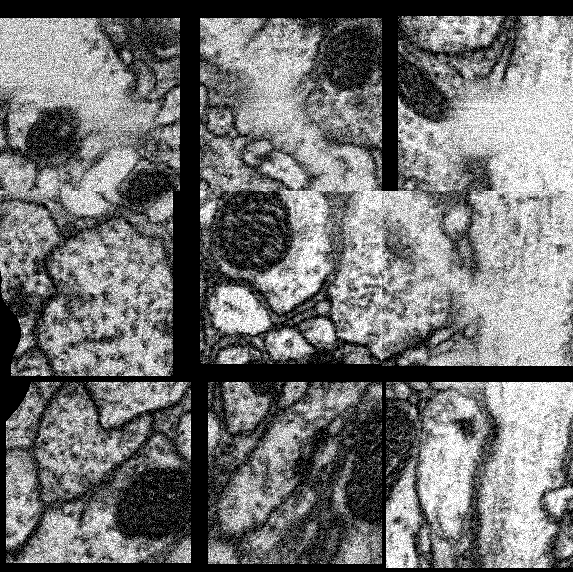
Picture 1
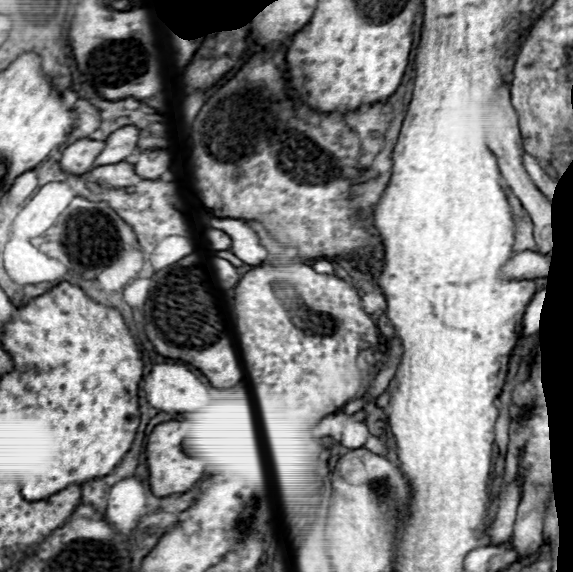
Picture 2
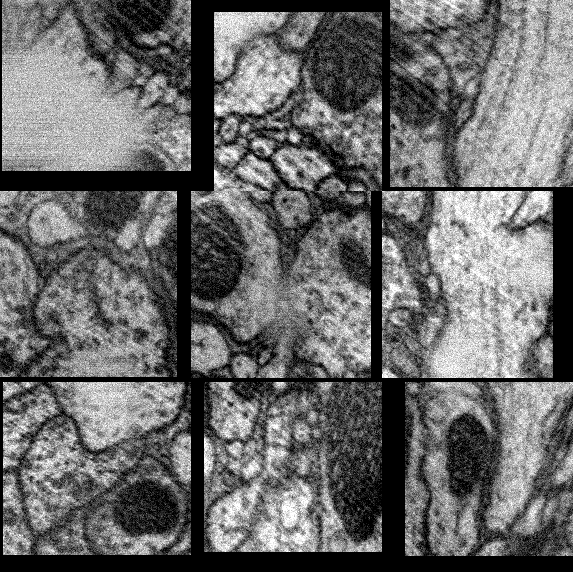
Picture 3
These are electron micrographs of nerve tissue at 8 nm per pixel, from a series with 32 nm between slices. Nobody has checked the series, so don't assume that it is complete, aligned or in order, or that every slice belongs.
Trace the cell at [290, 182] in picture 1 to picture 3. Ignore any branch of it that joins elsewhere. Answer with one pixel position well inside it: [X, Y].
[257, 172]

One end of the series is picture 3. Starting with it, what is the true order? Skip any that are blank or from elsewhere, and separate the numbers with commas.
3, 2, 1

